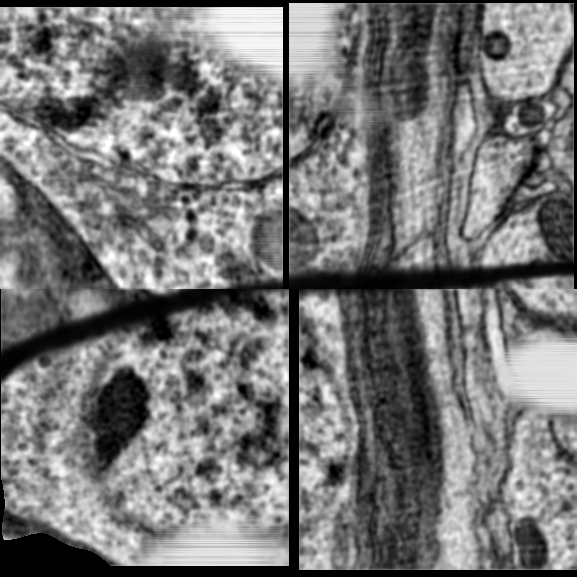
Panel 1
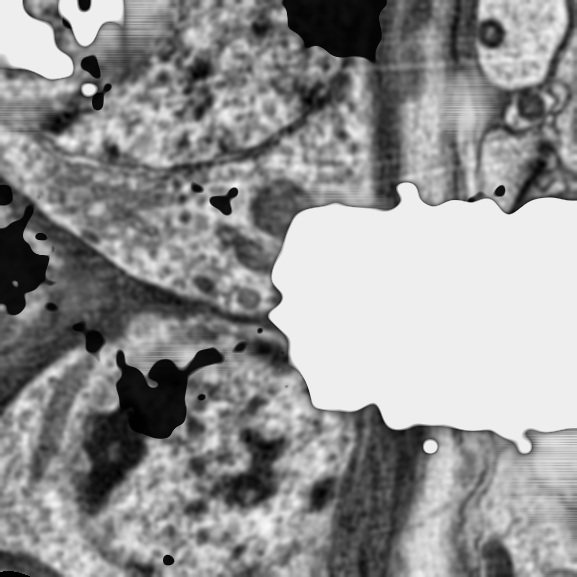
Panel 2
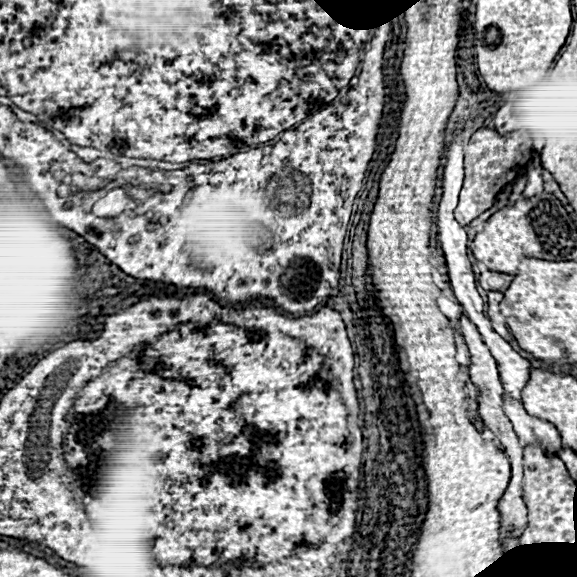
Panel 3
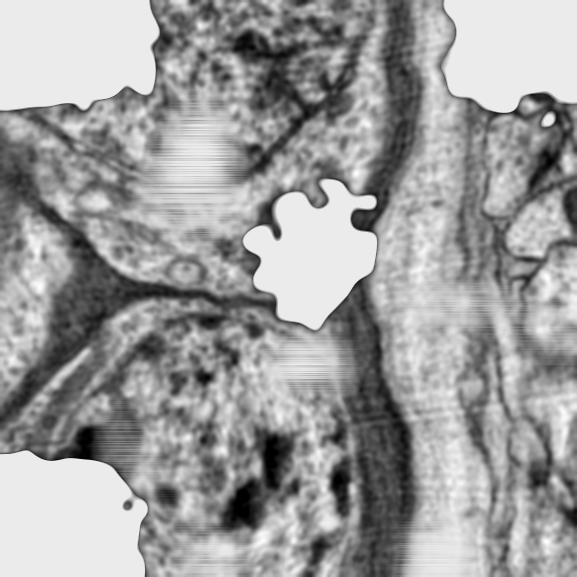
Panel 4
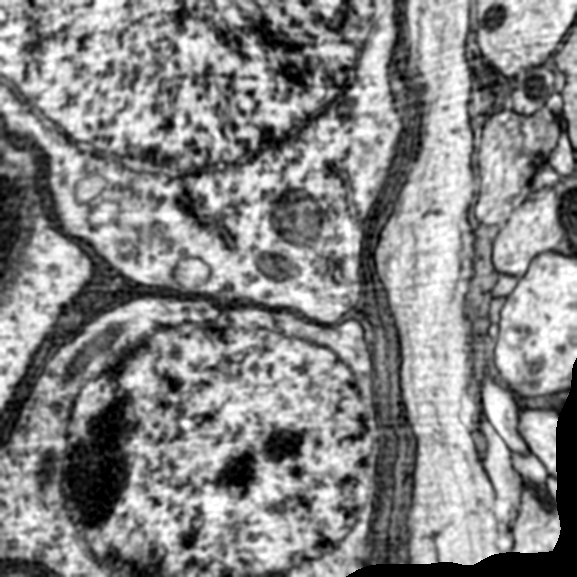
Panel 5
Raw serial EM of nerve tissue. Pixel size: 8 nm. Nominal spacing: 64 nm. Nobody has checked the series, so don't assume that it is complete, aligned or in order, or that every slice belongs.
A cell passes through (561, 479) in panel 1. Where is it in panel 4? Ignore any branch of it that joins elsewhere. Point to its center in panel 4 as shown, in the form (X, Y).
(553, 565)

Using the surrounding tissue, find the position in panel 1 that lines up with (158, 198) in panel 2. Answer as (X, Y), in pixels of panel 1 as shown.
(167, 210)

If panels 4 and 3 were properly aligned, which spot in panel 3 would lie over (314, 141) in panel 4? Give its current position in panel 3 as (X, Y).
(324, 131)

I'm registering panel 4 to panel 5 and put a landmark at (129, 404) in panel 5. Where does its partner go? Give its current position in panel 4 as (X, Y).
(129, 414)

